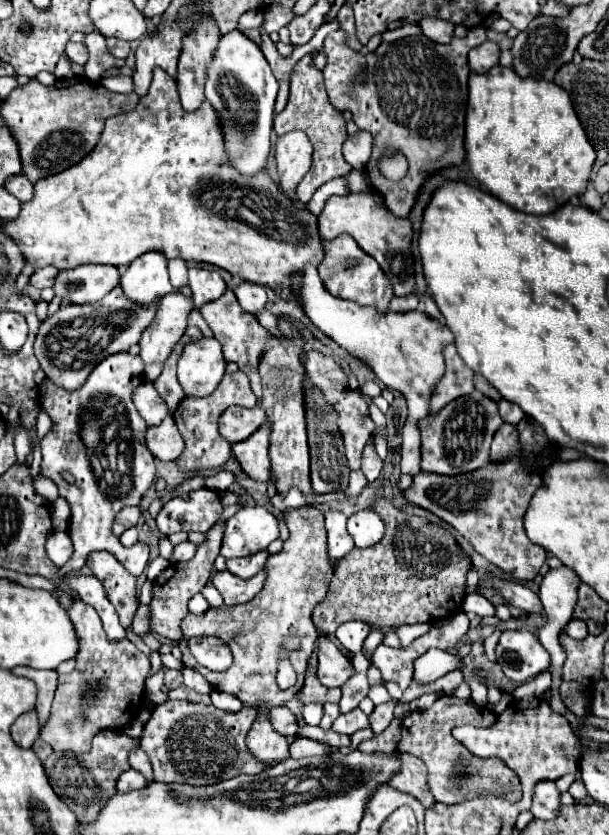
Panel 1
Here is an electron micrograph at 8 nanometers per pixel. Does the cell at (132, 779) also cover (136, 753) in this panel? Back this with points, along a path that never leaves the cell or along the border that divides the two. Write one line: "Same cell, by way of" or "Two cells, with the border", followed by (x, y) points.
Two cells, with the border (130, 768), (136, 769), (136, 771), (142, 773), (142, 775), (144, 775), (144, 777), (146, 778), (146, 781), (148, 781), (148, 784)

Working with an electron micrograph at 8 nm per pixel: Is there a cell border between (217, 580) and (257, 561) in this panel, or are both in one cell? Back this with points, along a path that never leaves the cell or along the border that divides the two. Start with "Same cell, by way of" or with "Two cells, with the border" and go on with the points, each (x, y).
Two cells, with the border (227, 568), (230, 573), (245, 580), (251, 579), (260, 571), (265, 570)

